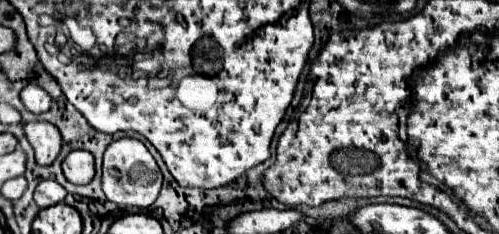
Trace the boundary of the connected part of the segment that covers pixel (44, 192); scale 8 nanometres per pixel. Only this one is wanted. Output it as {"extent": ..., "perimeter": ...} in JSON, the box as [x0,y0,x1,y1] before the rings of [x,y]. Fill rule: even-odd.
{"extent":[34,181,66,207],"perimeter":[[[42,181],[36,191],[34,191],[34,201],[38,203],[38,207],[50,207],[50,205],[56,205],[60,201],[64,201],[66,197],[66,189],[58,183],[58,181]]]}

